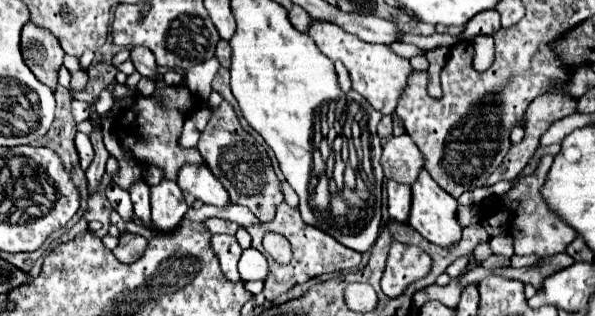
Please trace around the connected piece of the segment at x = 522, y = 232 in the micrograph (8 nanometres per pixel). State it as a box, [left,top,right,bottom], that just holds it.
[500,155,578,257]

